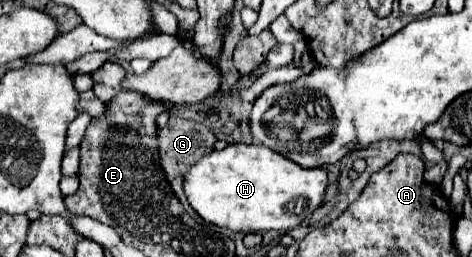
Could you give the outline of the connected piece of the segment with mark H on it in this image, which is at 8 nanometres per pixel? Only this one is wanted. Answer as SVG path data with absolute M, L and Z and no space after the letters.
M230 145L222 151L212 151L200 163L196 163L186 175L184 175L184 193L190 201L190 205L200 213L202 219L216 223L220 227L232 229L232 231L292 231L302 223L300 217L300 199L304 199L304 215L318 211L324 205L324 195L328 189L328 171L324 167L298 167L290 159L282 157L276 151L270 151L268 147L258 145Z

